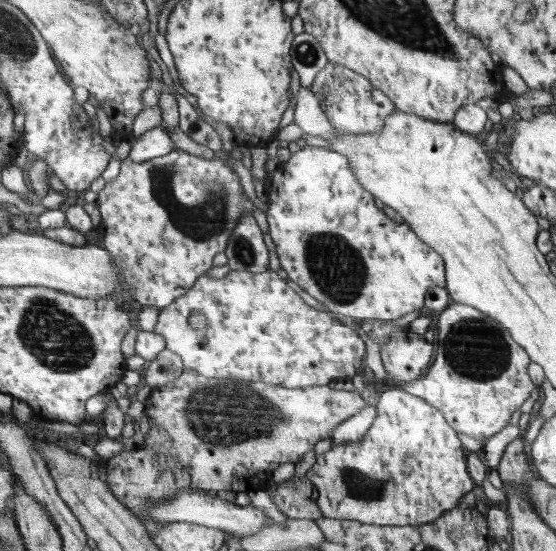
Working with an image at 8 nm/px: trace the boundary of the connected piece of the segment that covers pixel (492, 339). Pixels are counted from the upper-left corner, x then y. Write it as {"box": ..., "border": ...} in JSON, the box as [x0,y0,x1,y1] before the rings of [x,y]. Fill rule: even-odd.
{"box":[397,301,539,442],"border":[[[450,301],[437,322],[438,356],[434,364],[426,376],[397,386],[439,408],[459,433],[479,442],[488,439],[508,426],[514,412],[539,388],[528,374],[532,360],[501,322],[480,309]]]}

